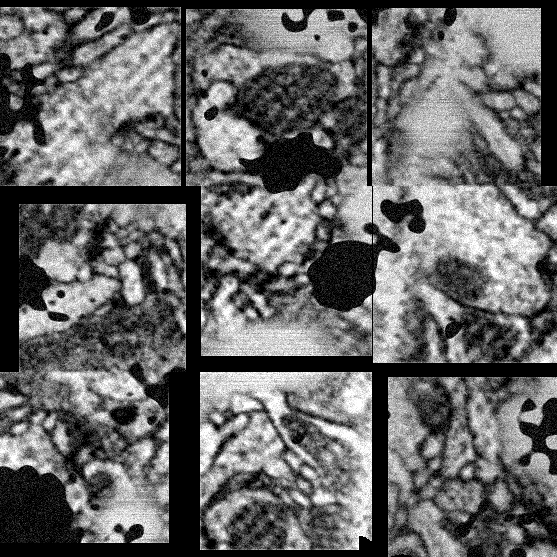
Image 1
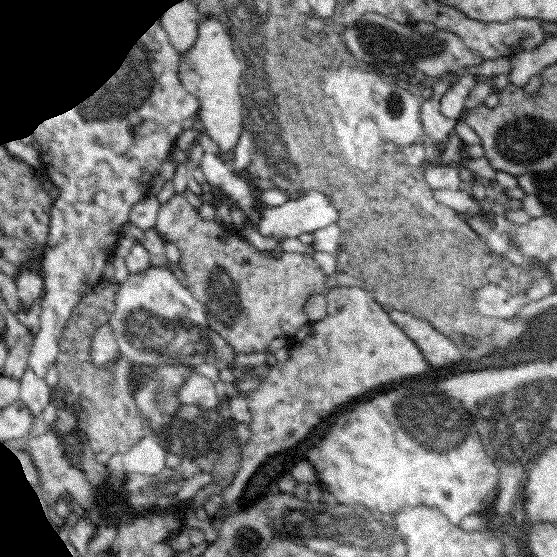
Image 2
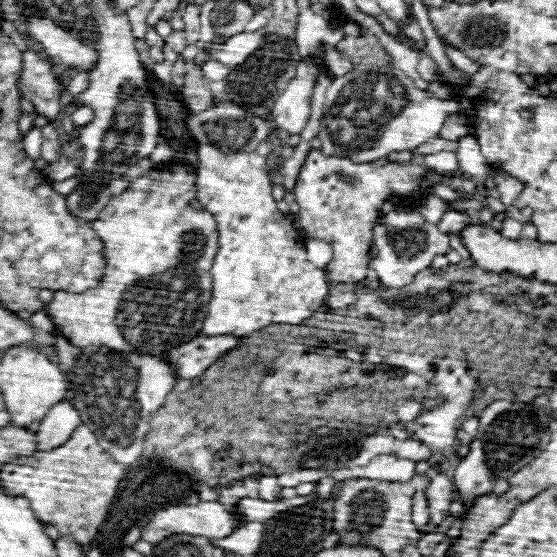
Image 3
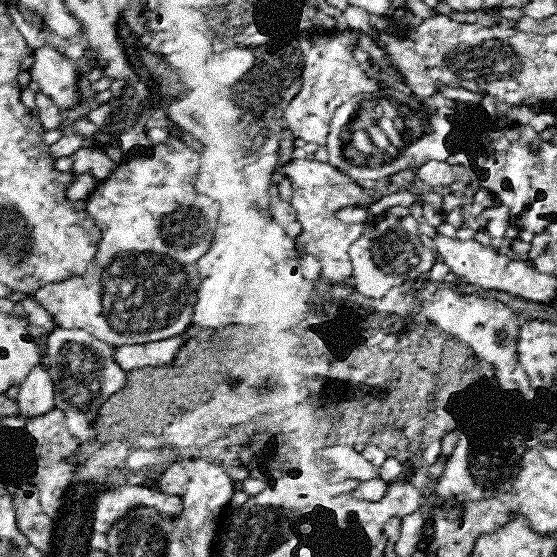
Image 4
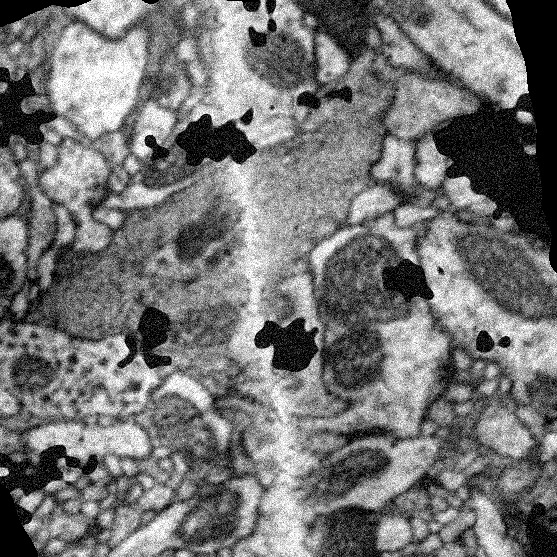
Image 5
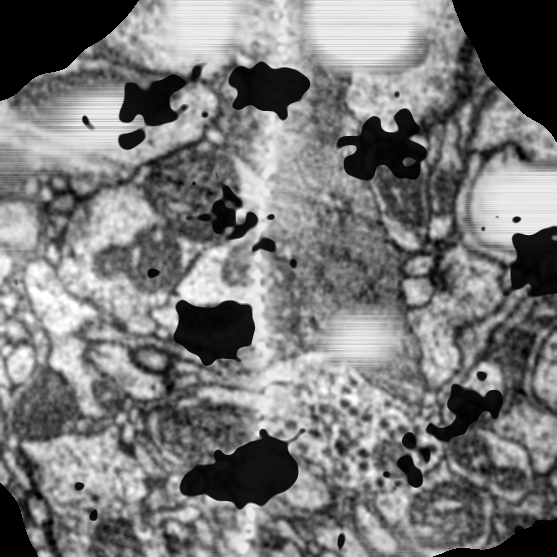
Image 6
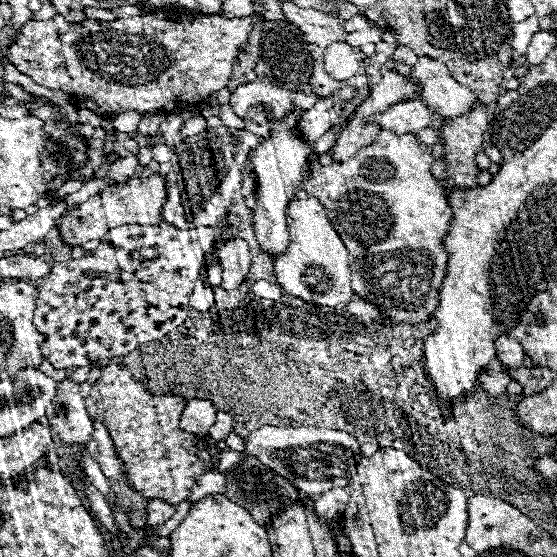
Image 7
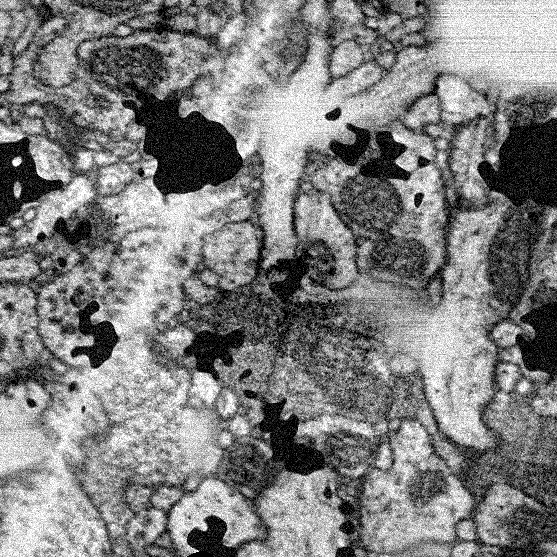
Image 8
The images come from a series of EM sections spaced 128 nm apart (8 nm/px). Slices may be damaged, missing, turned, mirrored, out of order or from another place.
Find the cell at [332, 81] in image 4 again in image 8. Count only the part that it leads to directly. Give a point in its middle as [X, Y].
[136, 72]

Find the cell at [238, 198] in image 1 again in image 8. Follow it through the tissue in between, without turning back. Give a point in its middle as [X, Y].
[364, 78]

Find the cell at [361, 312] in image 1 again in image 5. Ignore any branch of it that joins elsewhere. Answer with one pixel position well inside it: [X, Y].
[372, 202]

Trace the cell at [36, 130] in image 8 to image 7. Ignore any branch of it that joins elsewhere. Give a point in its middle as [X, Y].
[47, 113]

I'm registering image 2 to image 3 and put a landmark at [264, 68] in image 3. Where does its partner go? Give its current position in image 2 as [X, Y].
[161, 435]

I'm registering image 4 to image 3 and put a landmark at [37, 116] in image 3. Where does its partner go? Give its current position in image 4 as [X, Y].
[35, 95]

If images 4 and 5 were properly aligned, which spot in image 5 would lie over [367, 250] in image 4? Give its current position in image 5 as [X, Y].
[187, 398]

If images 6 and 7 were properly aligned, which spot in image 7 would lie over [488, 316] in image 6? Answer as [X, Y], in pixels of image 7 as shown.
[138, 478]

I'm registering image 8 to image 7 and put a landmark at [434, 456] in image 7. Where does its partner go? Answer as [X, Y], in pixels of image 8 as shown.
[438, 447]

